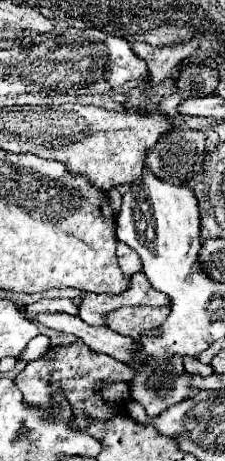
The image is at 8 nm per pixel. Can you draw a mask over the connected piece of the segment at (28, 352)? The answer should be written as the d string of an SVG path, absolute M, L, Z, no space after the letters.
M37 335L35 339L29 341L29 345L25 347L25 351L21 353L19 361L23 363L31 363L31 361L37 361L37 359L45 359L51 351L51 339L47 335Z

